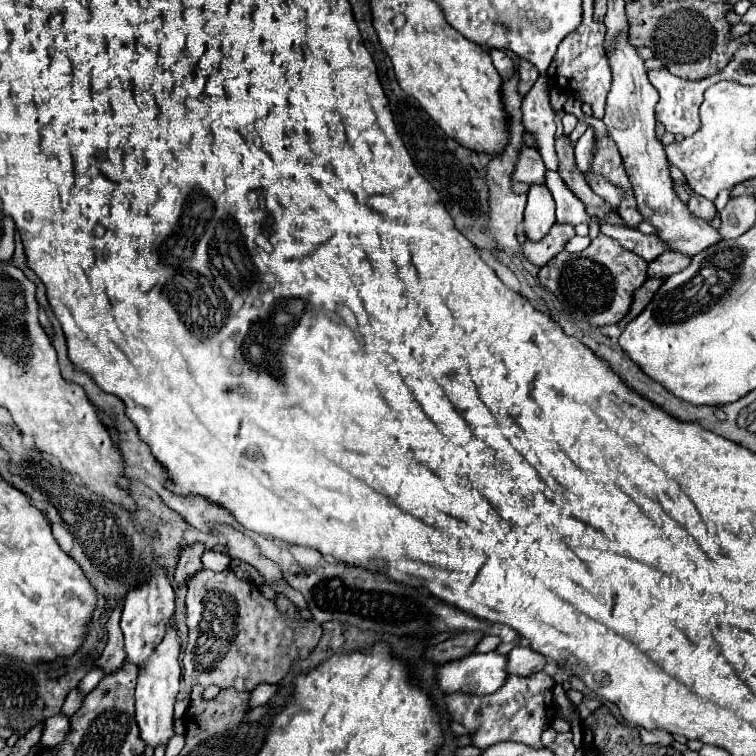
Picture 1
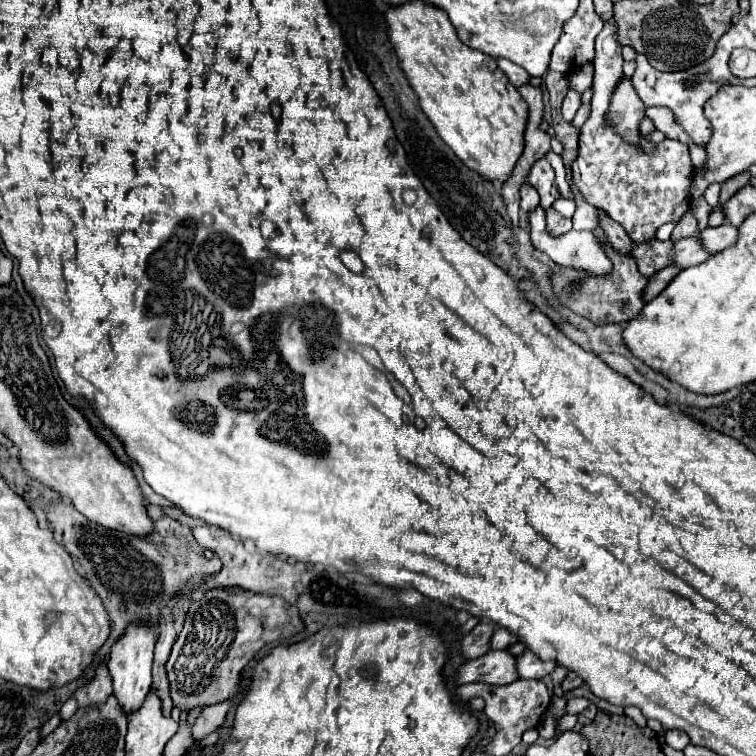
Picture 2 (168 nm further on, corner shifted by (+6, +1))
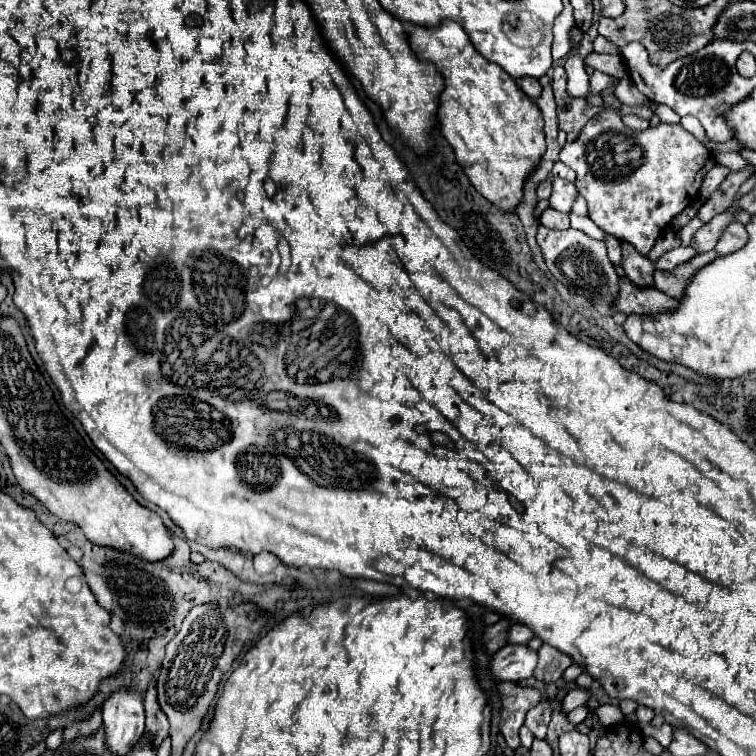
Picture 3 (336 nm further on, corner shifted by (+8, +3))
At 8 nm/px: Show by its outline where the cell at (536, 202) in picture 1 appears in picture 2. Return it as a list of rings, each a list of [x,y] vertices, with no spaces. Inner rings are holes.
[[[542,207],[534,209],[530,213],[530,237],[532,237],[532,243],[538,251],[544,251],[556,265],[562,265],[562,267],[574,267],[574,269],[582,269],[586,271],[588,275],[608,275],[610,269],[612,269],[612,263],[610,259],[606,257],[598,237],[592,233],[592,231],[576,231],[572,229],[570,233],[566,235],[560,235],[560,237],[552,237],[548,231],[546,231],[546,213]]]

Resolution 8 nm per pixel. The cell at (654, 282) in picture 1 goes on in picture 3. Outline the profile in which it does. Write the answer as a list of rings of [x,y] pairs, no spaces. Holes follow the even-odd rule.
[[[708,251],[708,253],[700,253],[700,255],[692,257],[690,261],[678,265],[672,271],[654,271],[654,287],[660,289],[662,293],[666,293],[668,297],[680,299],[680,293],[684,291],[684,281],[692,273],[696,273],[696,269],[702,269],[704,265],[708,265],[716,257],[718,257],[716,251]]]

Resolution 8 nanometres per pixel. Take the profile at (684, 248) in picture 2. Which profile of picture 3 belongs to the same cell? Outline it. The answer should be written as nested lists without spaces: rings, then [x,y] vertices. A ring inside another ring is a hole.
[[[732,205],[728,211],[716,215],[712,221],[704,223],[704,225],[694,233],[690,247],[696,249],[698,253],[706,253],[706,251],[714,249],[714,245],[716,245],[720,233],[722,233],[722,229],[732,221],[732,213],[734,213],[734,211],[738,211],[736,205]]]

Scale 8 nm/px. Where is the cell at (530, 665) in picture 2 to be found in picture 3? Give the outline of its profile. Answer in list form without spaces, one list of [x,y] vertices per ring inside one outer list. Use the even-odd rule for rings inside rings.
[[[542,645],[538,649],[538,665],[534,671],[534,679],[544,681],[544,683],[552,683],[558,681],[564,673],[566,667],[572,665],[572,659],[564,653],[560,653],[558,649],[550,647],[550,645]]]

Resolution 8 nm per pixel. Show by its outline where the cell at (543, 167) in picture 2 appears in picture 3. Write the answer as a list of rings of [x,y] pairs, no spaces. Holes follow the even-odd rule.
[[[550,177],[552,181],[552,195],[550,195],[550,207],[558,209],[562,213],[568,213],[572,209],[572,201],[576,197],[576,187],[566,181],[566,179],[558,179],[558,177]]]

